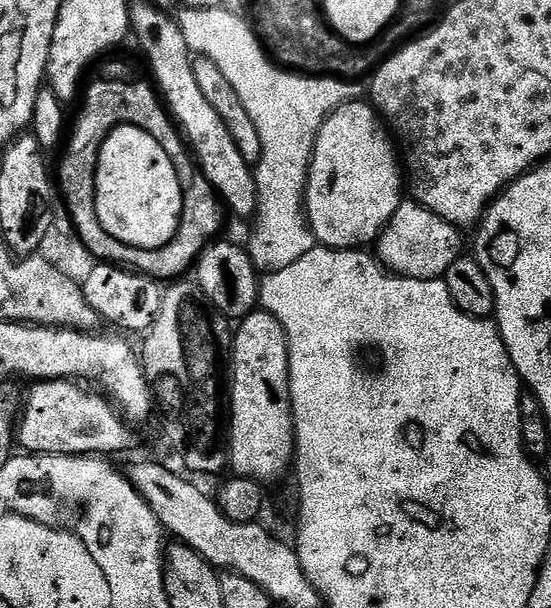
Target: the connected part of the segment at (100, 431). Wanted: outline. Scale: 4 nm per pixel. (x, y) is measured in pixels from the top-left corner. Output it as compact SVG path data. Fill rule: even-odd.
M73 380L39 381L29 387L30 394L27 397L25 394L24 408L16 425L17 444L23 445L27 454L111 455L124 452L133 443L131 426L105 396Z

